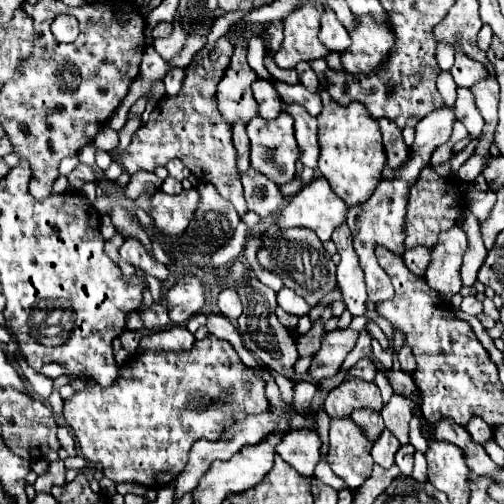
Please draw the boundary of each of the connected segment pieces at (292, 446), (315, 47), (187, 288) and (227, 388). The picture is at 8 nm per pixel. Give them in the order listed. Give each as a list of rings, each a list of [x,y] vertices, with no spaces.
[[[292,430],[278,444],[276,452],[304,476],[312,476],[320,460],[320,438],[314,430]]]
[[[322,2],[302,4],[284,18],[284,40],[274,52],[274,62],[280,68],[294,68],[302,60],[328,56],[330,50],[318,40],[318,26],[324,14]]]
[[[184,276],[166,292],[166,308],[174,324],[186,324],[204,306],[204,284],[194,276]]]
[[[206,336],[194,342],[190,352],[136,352],[118,370],[114,386],[106,390],[98,384],[76,392],[64,402],[64,420],[72,428],[76,440],[80,440],[80,450],[86,460],[104,466],[104,476],[118,482],[134,482],[146,488],[162,488],[178,476],[188,460],[190,446],[200,440],[218,440],[226,424],[232,424],[248,414],[260,414],[268,410],[268,400],[264,392],[264,382],[246,368],[236,350],[216,336]]]

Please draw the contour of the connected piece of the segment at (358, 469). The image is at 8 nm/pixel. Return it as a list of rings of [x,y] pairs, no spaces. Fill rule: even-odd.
[[[350,418],[330,420],[328,464],[350,488],[360,488],[372,474],[370,442]]]

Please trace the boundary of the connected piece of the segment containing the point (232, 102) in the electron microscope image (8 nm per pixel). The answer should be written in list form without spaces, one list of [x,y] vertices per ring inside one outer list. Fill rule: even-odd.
[[[238,36],[232,40],[234,52],[230,58],[230,64],[226,68],[224,78],[218,84],[218,108],[224,120],[250,120],[258,112],[258,104],[252,96],[252,82],[258,78],[256,72],[246,62],[246,46],[248,40],[244,36]]]

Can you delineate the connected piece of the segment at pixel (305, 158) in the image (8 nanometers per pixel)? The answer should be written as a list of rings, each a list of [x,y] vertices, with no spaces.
[[[282,102],[282,112],[290,114],[294,118],[294,130],[296,130],[296,140],[302,148],[302,156],[300,162],[304,166],[316,168],[318,166],[318,124],[316,118],[312,118],[302,106],[294,106],[294,104],[284,104]]]

